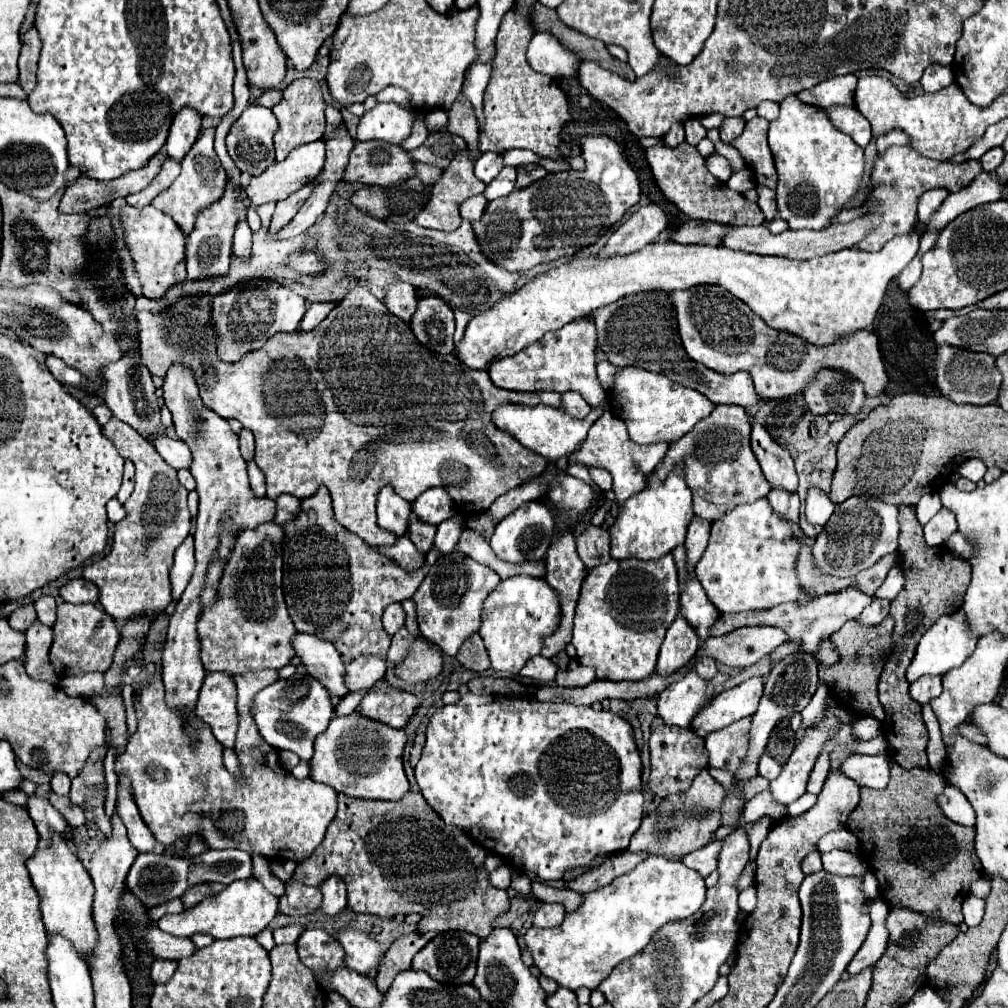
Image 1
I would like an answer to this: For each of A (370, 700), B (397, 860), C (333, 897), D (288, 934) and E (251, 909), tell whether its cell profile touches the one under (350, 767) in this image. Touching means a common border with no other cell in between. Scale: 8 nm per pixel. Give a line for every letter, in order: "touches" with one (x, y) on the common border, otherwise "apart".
A: touches (378, 721)
B: touches (371, 799)
C: apart
D: apart
E: apart

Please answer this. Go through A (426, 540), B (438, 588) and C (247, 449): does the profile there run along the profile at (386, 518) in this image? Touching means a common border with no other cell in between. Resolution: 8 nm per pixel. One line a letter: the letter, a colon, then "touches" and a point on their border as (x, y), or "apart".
A: touches (408, 524)
B: apart
C: apart

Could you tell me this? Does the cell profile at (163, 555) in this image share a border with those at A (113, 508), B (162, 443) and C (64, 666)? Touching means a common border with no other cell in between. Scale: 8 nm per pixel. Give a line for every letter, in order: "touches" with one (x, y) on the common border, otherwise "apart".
A: touches (123, 507)
B: touches (161, 455)
C: touches (105, 612)

